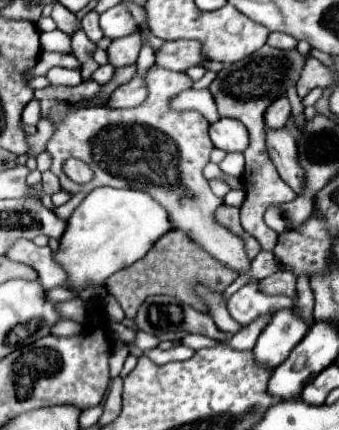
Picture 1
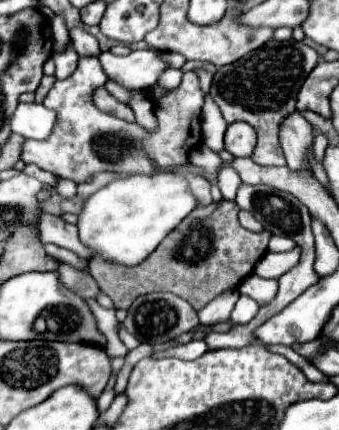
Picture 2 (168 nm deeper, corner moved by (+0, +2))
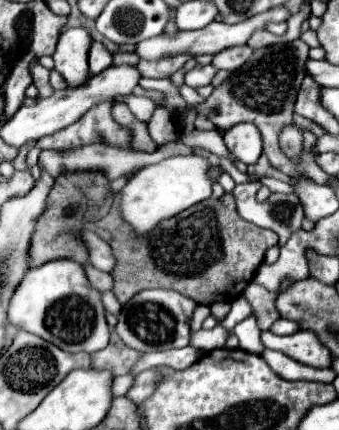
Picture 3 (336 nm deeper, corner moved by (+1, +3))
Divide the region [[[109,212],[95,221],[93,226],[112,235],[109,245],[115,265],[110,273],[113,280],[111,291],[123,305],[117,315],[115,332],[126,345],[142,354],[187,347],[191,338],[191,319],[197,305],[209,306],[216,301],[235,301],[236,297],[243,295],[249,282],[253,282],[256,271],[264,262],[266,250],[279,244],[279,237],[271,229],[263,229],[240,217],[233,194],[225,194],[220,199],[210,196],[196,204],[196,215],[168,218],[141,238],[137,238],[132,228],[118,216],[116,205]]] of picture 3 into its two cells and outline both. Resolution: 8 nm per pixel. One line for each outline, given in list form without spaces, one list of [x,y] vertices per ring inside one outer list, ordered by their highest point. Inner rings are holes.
[[[233,194],[196,204],[196,215],[176,215],[162,221],[148,235],[137,238],[132,228],[118,216],[116,205],[93,226],[112,235],[109,243],[115,258],[110,273],[112,293],[121,305],[136,293],[148,289],[168,289],[193,299],[197,305],[209,306],[216,301],[235,301],[243,295],[262,262],[266,250],[279,244],[271,229],[245,221],[237,213]]]
[[[148,289],[136,293],[123,305],[115,328],[120,339],[132,349],[144,354],[151,351],[187,347],[191,335],[191,319],[197,303],[178,291]]]

